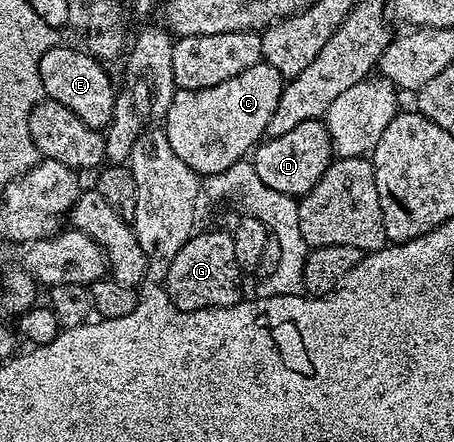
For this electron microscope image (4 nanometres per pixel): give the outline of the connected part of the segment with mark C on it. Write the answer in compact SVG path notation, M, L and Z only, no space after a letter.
M262 62L243 70L243 74L235 74L235 78L227 78L227 82L219 82L219 86L199 90L178 88L163 117L171 150L201 178L235 166L235 162L246 159L265 136L267 122L271 122L271 114L275 114L275 106L279 106L282 87L279 70Z

